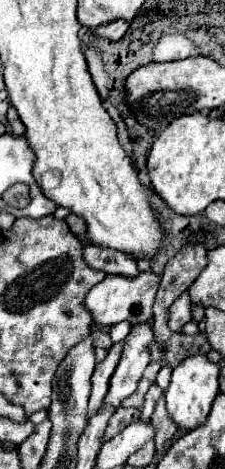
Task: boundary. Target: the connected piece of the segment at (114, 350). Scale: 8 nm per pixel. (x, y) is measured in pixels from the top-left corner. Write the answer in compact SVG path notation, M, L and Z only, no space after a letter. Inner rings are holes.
M125 340L113 344L109 354L105 356L105 360L95 366L95 372L93 372L93 378L91 378L93 388L91 388L91 398L89 398L89 416L97 414L97 410L101 408L103 396L107 394L107 388L109 388L109 378L115 372L115 366L117 366L117 362L121 358L123 344L125 344Z

